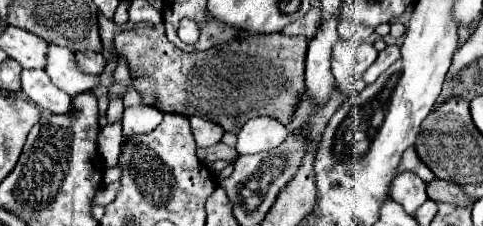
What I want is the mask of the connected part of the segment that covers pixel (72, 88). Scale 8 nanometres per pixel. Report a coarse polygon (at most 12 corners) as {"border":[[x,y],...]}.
{"border":[[49,45],[51,81],[71,97],[101,85],[83,73],[69,49]]}

